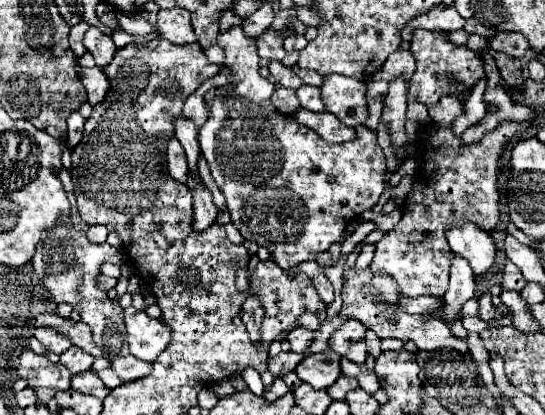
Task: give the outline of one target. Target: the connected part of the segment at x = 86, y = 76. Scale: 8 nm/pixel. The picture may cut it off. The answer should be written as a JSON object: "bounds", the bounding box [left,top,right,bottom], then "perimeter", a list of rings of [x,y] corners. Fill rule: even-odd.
{"bounds":[80,66,108,102],"perimeter":[[[94,66],[94,68],[82,68],[80,70],[80,80],[88,92],[88,102],[100,102],[108,90],[108,80],[102,68]]]}

